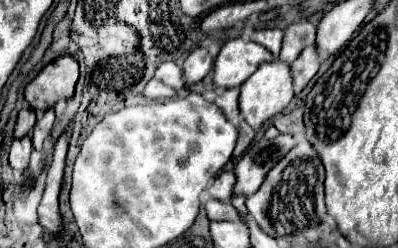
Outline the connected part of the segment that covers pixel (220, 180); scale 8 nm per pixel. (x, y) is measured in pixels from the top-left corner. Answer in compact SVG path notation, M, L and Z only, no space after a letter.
M219 172L211 186L207 188L209 196L215 198L215 200L223 200L223 202L229 202L231 194L233 194L233 186L235 186L235 174L233 172Z

